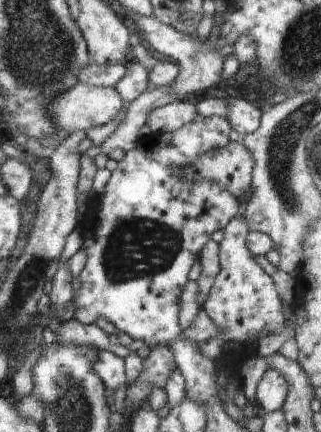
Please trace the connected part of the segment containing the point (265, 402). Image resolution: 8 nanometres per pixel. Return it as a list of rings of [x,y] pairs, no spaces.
[[[268,368],[257,384],[255,403],[261,414],[280,410],[287,392],[287,381],[274,368]]]

